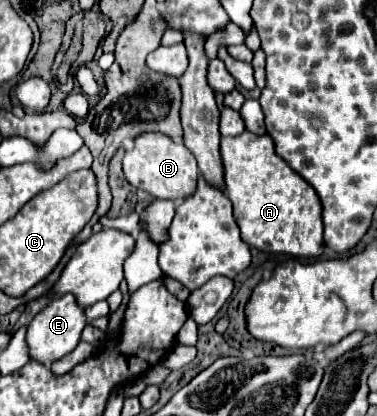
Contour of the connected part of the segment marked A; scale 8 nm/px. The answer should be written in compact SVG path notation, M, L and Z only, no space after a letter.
M243 132L235 138L221 138L221 158L225 170L225 194L233 202L235 222L241 230L241 238L251 248L257 248L267 254L287 254L293 258L319 258L325 250L321 232L321 202L317 192L295 172L287 166L283 158L277 156L275 144L269 134L257 136L251 132Z

